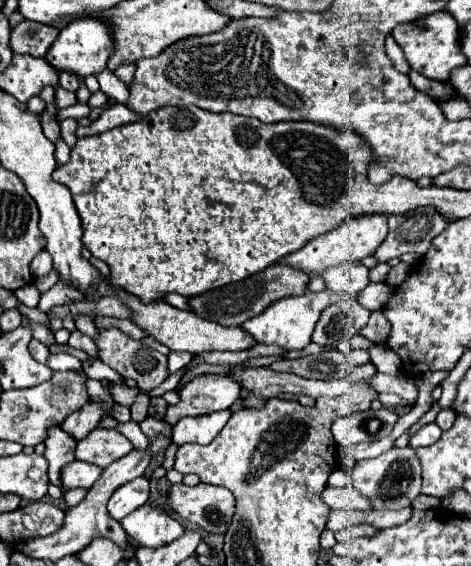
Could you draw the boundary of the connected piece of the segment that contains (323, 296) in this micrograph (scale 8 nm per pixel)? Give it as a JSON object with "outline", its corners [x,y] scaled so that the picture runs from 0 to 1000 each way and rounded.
{"outline":[[[686,512],[686,516],[648,516],[639,523],[609,523],[584,537],[575,537],[567,544],[567,551],[554,551],[550,558],[524,565],[516,572],[516,580],[524,587],[533,587],[533,594],[550,604],[550,608],[588,608],[601,611],[609,618],[635,618],[648,615],[660,604],[660,587],[682,558],[682,551],[703,537],[703,534],[720,534],[720,530],[737,530],[749,527],[749,519],[715,519],[703,512]]]}

